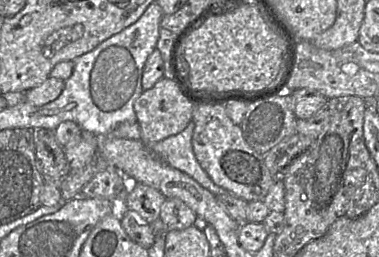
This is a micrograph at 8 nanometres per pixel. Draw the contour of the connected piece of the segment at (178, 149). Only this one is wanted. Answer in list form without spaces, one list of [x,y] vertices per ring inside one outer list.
[[[191,121],[180,133],[146,146],[160,160],[189,175],[213,195],[231,194],[217,186],[197,161],[192,147],[193,129]]]

